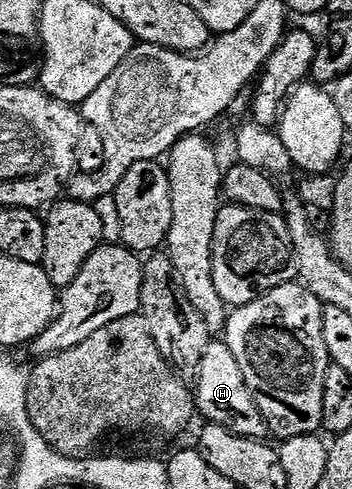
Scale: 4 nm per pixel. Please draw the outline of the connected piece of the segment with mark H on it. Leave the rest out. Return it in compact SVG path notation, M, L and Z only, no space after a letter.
M216 340L206 347L199 367L194 370L194 400L199 416L204 416L205 422L226 427L226 431L234 431L234 435L263 441L269 436L268 425L258 411L256 398L248 390L246 379L242 379L242 367L238 367L238 359L234 359L228 344L223 340Z

